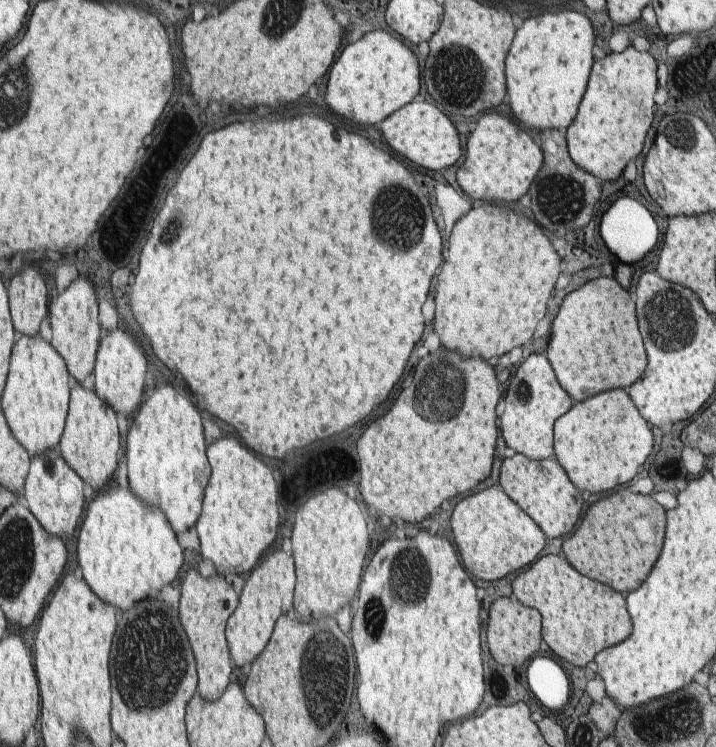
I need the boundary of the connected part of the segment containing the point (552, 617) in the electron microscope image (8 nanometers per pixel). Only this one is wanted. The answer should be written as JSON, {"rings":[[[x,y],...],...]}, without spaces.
{"rings":[[[561,554],[538,558],[512,582],[512,592],[524,606],[541,611],[545,619],[542,638],[554,654],[574,666],[586,667],[602,650],[625,641],[633,633],[622,593],[583,575]]]}

